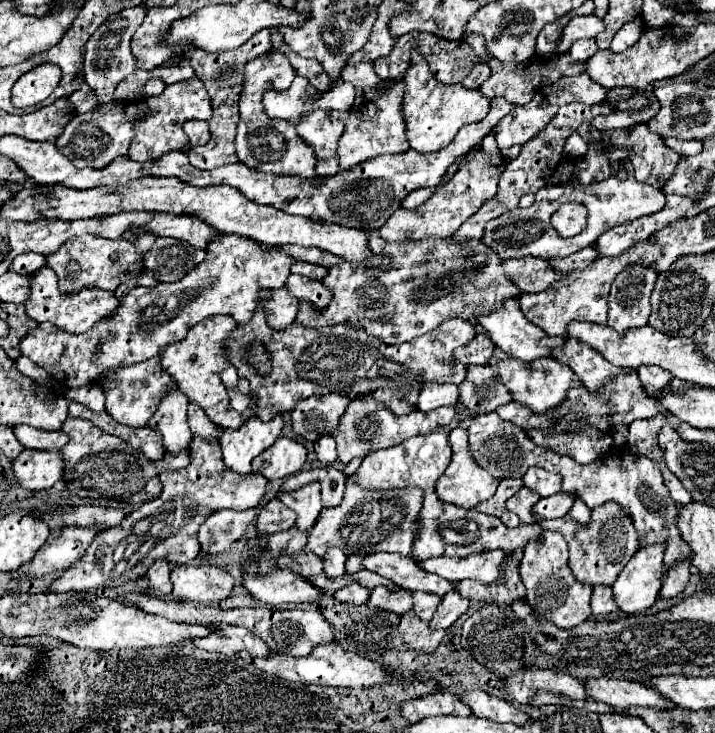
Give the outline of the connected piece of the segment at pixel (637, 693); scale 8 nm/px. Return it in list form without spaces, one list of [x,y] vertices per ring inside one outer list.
[[[607,677],[581,679],[581,683],[591,699],[611,703],[619,713],[627,707],[655,707],[655,709],[675,707],[669,699],[661,697],[649,687],[643,687],[643,683],[625,681],[625,679],[607,679]]]

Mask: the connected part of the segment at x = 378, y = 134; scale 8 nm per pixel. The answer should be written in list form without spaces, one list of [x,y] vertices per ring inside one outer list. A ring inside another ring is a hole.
[[[353,63],[343,69],[343,81],[349,81],[357,89],[357,97],[353,107],[349,109],[347,127],[339,141],[339,165],[353,167],[363,163],[379,153],[405,153],[409,149],[405,137],[405,123],[403,123],[403,79],[389,79],[387,91],[379,91],[379,75],[373,71],[373,63]]]

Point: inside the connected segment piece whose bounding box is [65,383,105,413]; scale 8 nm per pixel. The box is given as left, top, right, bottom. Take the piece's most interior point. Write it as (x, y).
(91, 396)

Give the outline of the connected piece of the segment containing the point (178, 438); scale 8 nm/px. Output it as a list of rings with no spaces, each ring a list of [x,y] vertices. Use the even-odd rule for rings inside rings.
[[[169,391],[163,397],[157,413],[149,421],[149,427],[161,433],[163,447],[167,453],[177,455],[189,449],[193,435],[187,423],[187,405],[189,399],[181,391]]]

